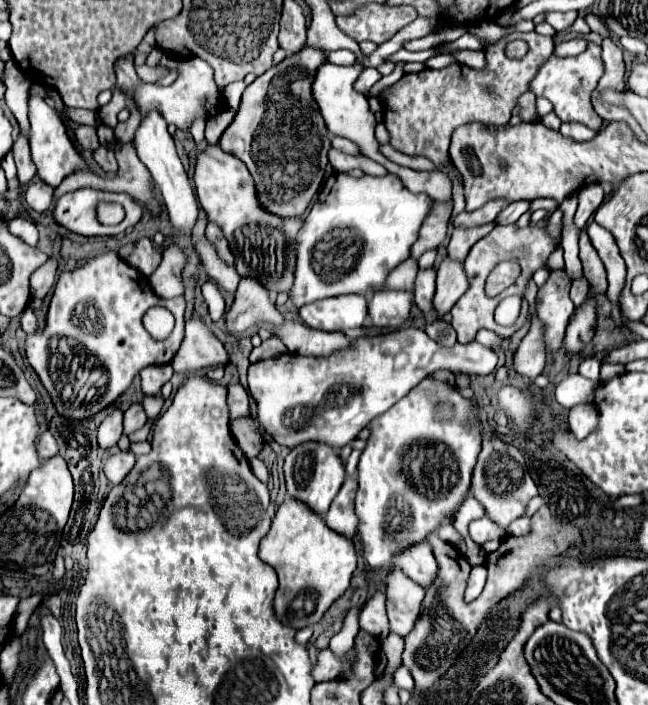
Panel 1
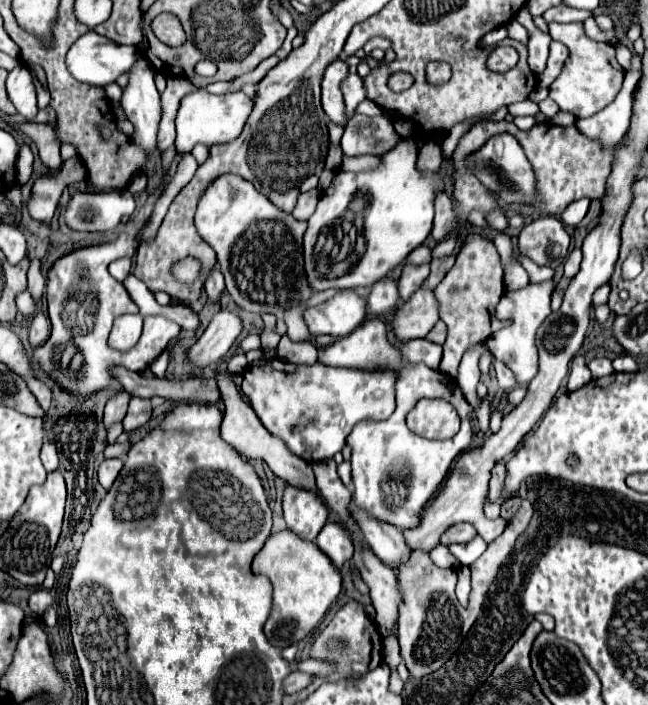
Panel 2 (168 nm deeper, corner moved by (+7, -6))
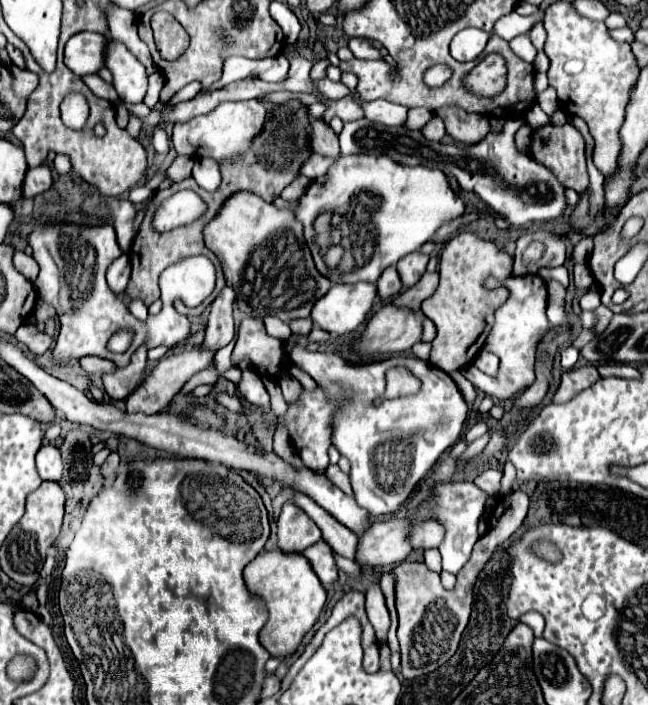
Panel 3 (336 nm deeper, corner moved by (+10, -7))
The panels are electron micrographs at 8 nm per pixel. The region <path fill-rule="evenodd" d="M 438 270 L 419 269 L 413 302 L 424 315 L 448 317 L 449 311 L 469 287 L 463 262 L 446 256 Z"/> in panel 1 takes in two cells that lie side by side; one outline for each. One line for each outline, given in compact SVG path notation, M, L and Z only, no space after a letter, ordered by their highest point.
M446 256L437 268L433 299L436 317L448 317L449 311L469 287L463 262Z
M434 268L419 269L415 280L413 302L424 315L435 315L433 299L436 288L437 271Z

